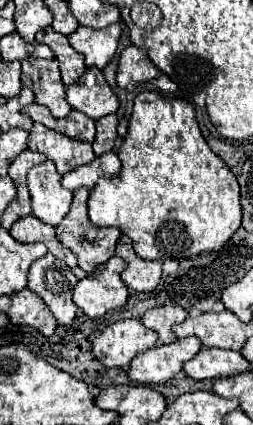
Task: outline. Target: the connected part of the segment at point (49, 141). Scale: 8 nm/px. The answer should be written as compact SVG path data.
M44 124L32 126L28 148L32 152L42 152L50 162L54 162L60 176L64 176L80 164L88 164L94 160L90 144L72 140L68 136L60 136L60 132L44 128Z

